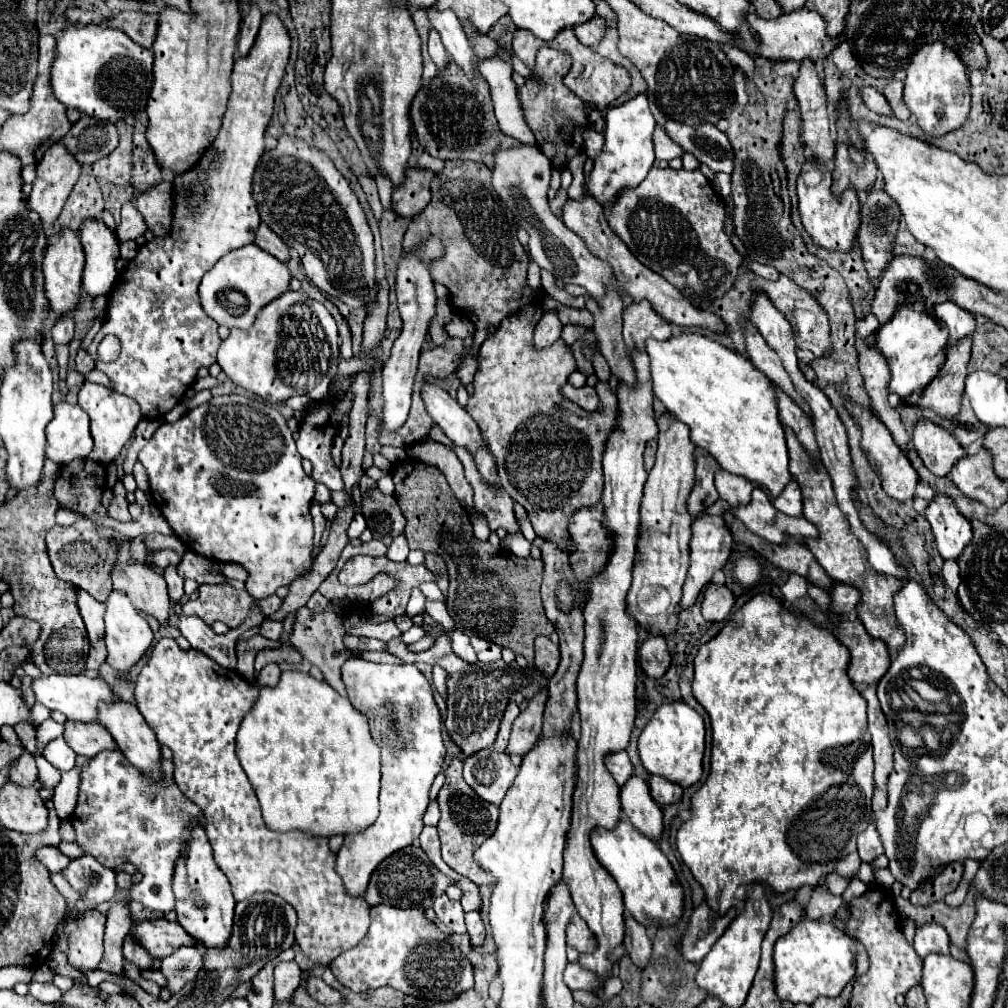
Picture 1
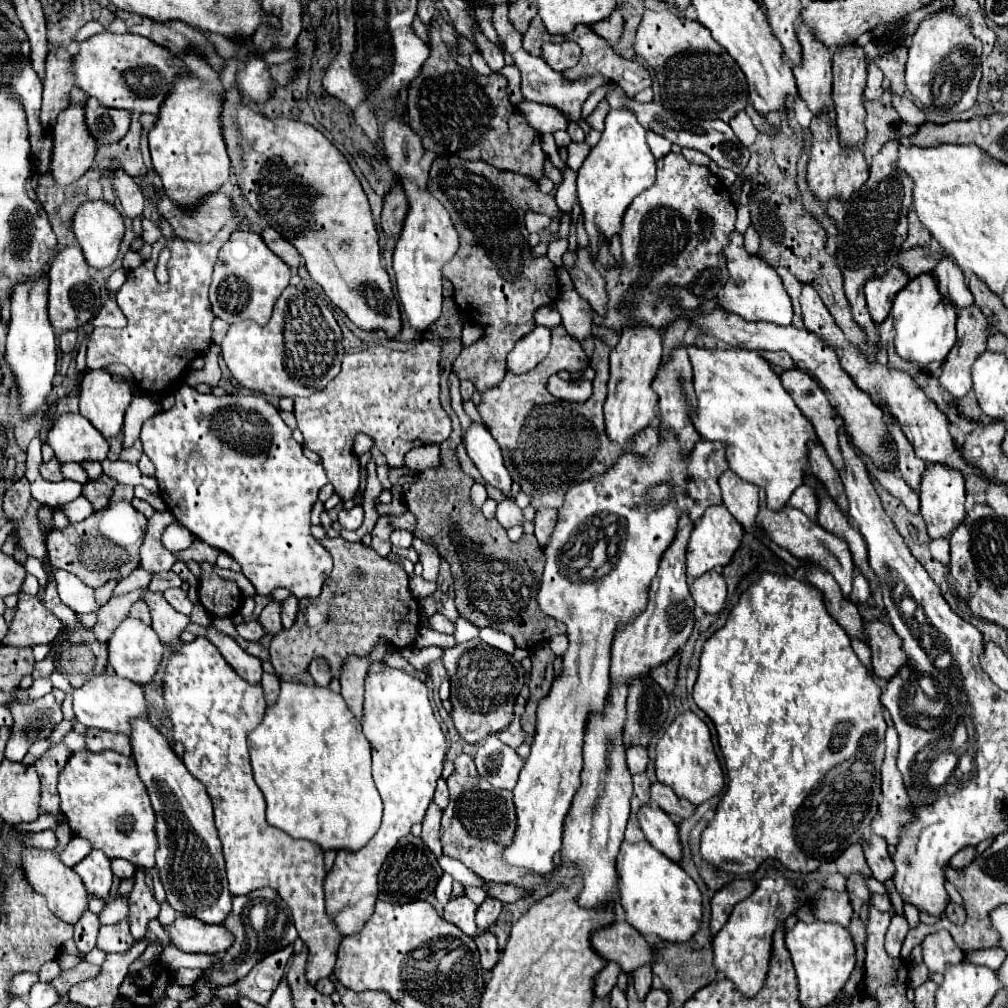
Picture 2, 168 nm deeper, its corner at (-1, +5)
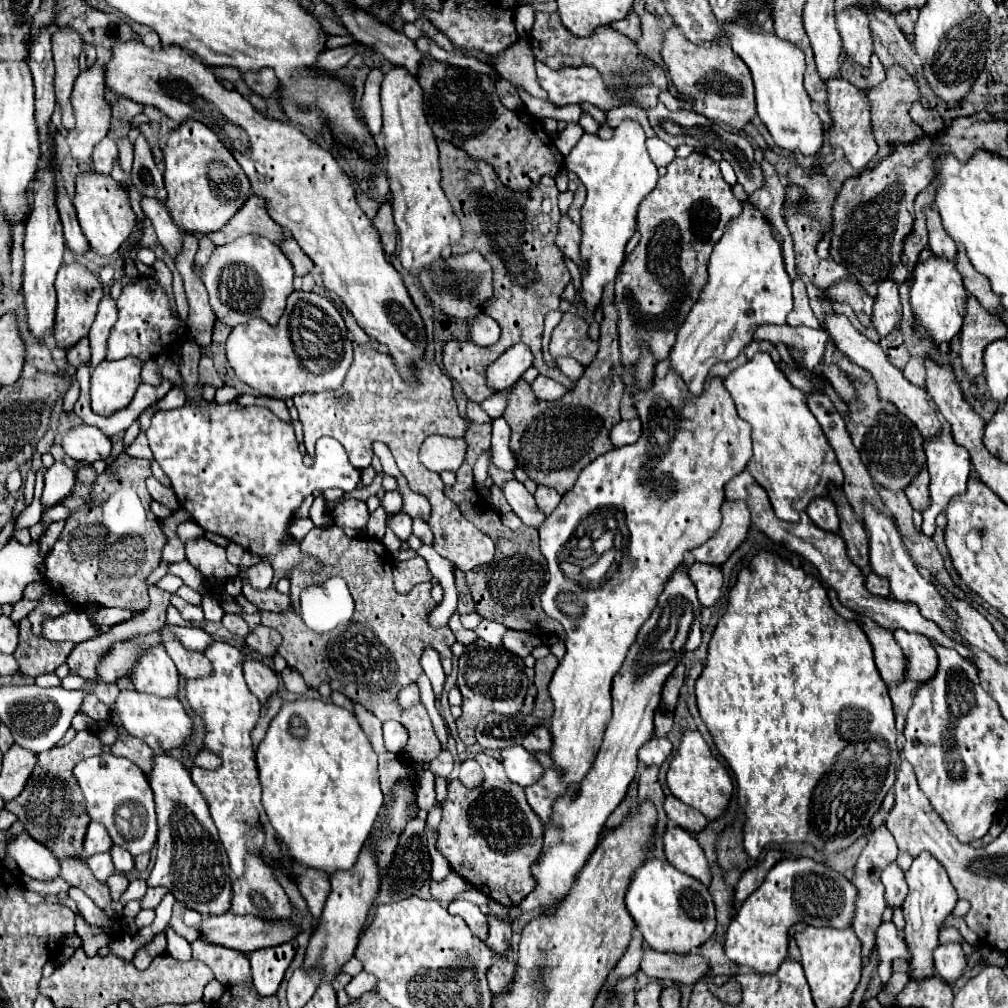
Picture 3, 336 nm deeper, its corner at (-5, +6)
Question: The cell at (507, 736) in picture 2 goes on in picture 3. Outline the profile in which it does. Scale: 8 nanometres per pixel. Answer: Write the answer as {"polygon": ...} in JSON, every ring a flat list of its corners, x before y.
{"polygon":[[538,725,538,727,530,729,524,735,520,745,524,749,528,749,528,751,544,751,544,753,548,753,548,749,550,749,550,733,548,733,548,729,544,725]]}

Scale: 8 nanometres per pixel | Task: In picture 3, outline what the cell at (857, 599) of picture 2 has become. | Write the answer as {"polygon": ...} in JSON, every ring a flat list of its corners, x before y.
{"polygon":[[868,573,866,575,866,589,872,591,874,595,882,595,882,597,888,597,890,595,888,581,884,581,882,577,878,577,876,573]]}

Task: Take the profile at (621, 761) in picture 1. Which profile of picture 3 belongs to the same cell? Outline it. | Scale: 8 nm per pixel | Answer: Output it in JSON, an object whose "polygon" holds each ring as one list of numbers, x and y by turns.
{"polygon":[[650,739,638,749,638,761,640,765,662,765,662,761,672,751,672,743,668,739]]}

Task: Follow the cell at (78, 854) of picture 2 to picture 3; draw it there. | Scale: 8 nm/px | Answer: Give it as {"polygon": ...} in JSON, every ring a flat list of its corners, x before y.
{"polygon":[[92,821,88,825,86,837,84,837,84,855,90,857,90,855,96,855,96,853,104,853,110,847,112,847,112,841,110,841,106,829,100,823]]}

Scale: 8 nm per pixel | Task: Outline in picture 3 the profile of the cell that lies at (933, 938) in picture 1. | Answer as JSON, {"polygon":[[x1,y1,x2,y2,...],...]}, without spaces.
{"polygon":[[946,943,934,949,934,969,948,983,956,981,962,975,964,967,966,967,966,955,960,943]]}

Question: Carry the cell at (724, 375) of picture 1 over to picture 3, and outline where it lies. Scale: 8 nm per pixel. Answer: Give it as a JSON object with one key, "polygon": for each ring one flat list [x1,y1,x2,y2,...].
{"polygon":[[758,353,722,377,722,383,732,395,738,415,752,427,754,453,746,467,748,473,766,489,778,519,798,521,798,513,814,497,828,493,828,483,842,485,844,479,820,423,806,405,806,395,786,379,768,353]]}

